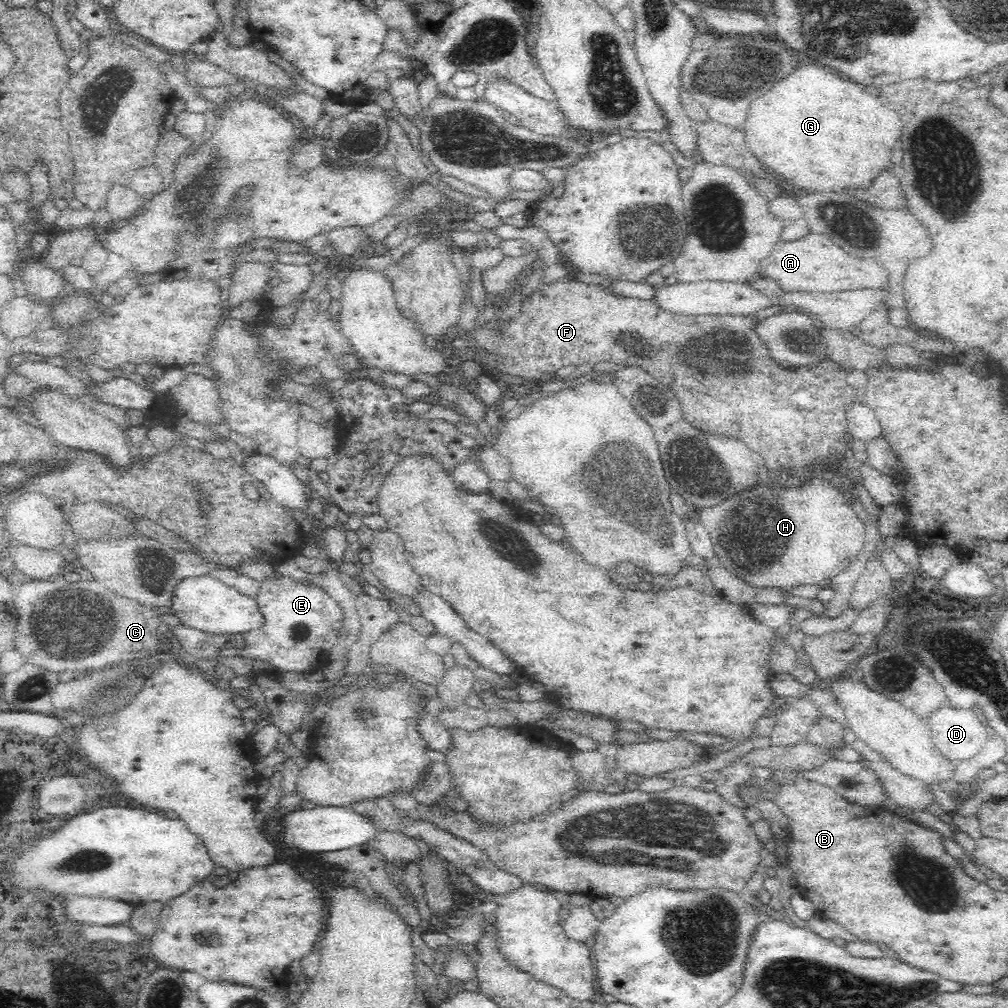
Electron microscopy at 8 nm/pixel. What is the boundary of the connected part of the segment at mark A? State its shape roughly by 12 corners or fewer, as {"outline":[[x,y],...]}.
{"outline":[[830,238],[778,242],[759,275],[786,292],[884,290],[872,258]]}

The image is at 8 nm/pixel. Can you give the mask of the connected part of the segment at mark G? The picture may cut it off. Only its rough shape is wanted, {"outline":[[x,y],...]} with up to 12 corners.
{"outline":[[798,62],[741,129],[790,190],[866,188],[900,115]]}

